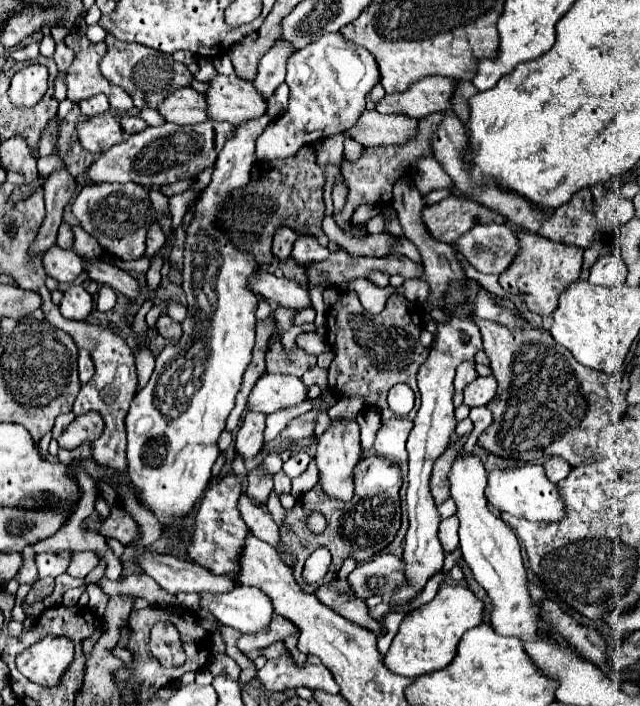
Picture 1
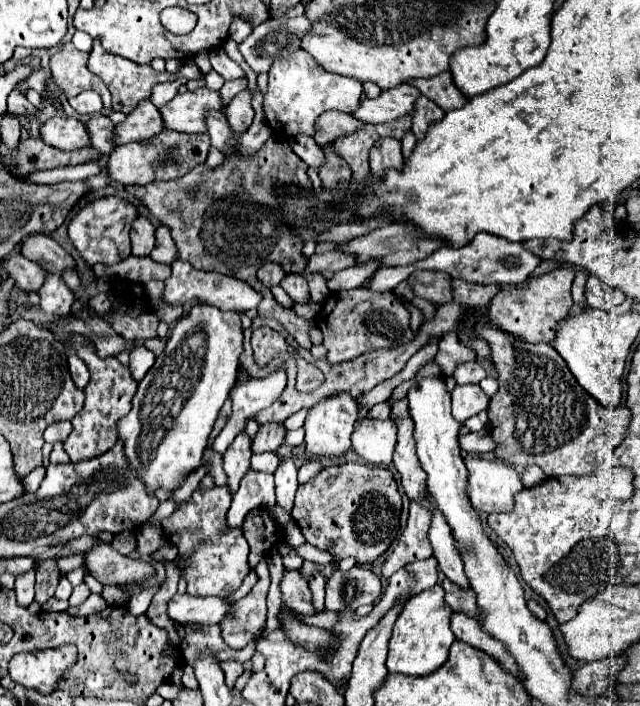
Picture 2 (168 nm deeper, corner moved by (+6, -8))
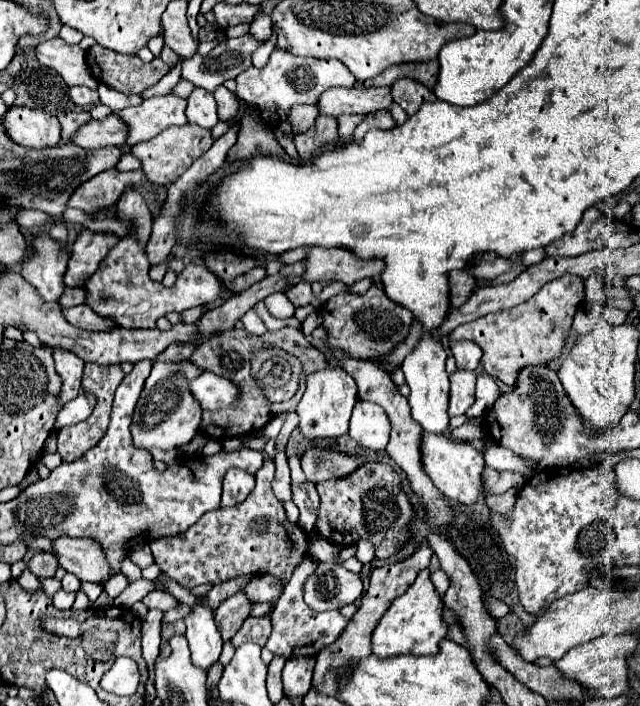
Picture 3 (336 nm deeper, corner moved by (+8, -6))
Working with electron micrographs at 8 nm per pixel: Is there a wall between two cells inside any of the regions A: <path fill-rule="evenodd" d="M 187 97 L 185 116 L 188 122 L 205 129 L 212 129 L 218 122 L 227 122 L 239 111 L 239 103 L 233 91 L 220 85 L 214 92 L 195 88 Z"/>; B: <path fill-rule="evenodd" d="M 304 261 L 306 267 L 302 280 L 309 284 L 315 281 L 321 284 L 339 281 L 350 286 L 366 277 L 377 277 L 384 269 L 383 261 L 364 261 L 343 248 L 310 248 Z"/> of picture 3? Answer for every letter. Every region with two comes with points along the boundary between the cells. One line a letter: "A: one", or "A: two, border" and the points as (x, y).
A: two, border (213, 92), (216, 115), (220, 121)
B: one

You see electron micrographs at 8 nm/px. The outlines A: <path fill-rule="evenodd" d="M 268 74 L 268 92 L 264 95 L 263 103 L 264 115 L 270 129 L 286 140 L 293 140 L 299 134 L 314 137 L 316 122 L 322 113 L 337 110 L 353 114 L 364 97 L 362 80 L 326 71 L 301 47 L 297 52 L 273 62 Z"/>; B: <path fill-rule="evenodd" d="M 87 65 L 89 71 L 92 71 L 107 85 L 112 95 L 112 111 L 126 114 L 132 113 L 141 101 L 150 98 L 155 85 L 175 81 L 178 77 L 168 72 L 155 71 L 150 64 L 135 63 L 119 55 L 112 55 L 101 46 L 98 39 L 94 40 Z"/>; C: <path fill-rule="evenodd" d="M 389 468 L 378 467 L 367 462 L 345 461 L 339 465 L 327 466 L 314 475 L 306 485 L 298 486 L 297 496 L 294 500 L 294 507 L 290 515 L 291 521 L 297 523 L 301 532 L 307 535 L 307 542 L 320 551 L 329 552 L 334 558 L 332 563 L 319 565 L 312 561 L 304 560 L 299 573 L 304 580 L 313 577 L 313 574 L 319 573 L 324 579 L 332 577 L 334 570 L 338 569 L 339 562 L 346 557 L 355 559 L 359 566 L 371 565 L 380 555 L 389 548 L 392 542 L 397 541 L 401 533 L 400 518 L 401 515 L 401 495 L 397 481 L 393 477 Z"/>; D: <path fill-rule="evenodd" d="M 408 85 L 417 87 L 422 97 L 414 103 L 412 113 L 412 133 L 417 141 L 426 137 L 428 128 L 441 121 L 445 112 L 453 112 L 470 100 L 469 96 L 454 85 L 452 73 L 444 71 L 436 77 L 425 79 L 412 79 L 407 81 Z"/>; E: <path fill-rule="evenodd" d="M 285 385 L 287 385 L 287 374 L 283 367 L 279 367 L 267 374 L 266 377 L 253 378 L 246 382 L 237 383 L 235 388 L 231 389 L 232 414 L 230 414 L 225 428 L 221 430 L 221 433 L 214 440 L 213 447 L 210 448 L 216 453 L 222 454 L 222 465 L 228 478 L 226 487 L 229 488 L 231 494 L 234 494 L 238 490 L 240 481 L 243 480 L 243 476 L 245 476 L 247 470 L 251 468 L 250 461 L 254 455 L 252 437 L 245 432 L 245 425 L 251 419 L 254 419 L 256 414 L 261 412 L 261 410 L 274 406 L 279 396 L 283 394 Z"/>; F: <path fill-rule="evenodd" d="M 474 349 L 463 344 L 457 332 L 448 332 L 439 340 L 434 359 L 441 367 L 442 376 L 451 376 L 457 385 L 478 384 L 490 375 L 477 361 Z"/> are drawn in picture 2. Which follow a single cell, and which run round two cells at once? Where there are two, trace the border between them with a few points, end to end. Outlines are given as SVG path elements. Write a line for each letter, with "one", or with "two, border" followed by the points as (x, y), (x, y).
A: one
B: one
C: one
D: two, border (422, 96), (426, 96), (445, 111)
E: two, border (243, 429), (228, 445), (223, 454)
F: two, border (476, 360), (461, 362), (452, 371), (452, 374)

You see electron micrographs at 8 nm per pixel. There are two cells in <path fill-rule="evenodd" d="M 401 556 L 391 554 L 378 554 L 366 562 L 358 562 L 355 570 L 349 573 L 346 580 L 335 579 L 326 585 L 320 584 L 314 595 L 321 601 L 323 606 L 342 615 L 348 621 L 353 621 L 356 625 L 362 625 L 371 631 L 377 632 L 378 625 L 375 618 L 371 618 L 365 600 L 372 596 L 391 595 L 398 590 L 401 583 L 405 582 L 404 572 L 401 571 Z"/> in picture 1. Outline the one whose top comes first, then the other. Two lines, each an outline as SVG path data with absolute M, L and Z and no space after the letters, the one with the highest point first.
M378 554L366 562L358 562L355 570L346 577L349 591L359 600L366 600L372 596L391 595L405 582L404 572L401 571L401 556Z
M338 578L332 583L320 584L318 587L314 595L323 606L327 606L356 625L362 625L374 632L378 631L377 621L369 616L365 600L359 600L358 597L352 596L347 580Z

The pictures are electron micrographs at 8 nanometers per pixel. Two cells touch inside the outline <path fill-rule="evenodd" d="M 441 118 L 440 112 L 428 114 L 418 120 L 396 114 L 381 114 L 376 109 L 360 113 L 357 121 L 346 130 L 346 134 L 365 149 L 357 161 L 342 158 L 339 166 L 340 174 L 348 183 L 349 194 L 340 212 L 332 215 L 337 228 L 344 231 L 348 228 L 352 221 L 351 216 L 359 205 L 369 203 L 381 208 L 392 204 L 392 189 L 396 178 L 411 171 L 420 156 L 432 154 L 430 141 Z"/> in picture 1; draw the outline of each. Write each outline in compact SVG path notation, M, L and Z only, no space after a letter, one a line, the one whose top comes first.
M376 109L365 110L346 134L364 147L402 145L416 134L416 122L416 119L406 116L381 114Z
M440 112L418 118L416 122L416 134L408 138L402 145L365 147L357 161L347 161L347 159L342 158L341 165L339 166L340 174L344 177L345 182L348 183L349 194L340 212L332 215L337 228L344 231L348 228L352 221L351 216L359 208L359 205L369 203L381 208L392 204L392 189L396 178L400 174L411 171L420 156L432 154L430 141L434 131L436 131L436 126L439 126L439 122L441 122L441 118Z

